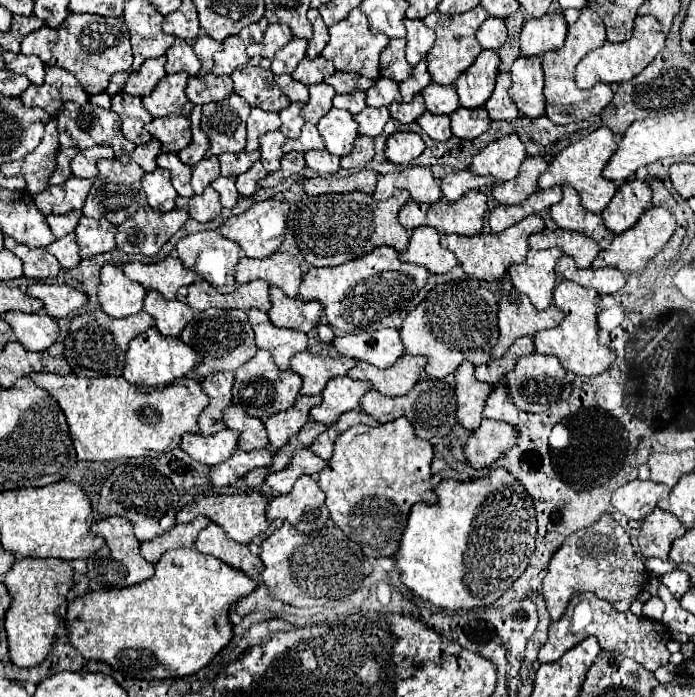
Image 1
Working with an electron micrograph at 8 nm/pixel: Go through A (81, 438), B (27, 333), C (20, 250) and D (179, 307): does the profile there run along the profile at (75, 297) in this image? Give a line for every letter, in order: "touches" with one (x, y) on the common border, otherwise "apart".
A: apart
B: touches (50, 315)
C: touches (42, 281)
D: apart

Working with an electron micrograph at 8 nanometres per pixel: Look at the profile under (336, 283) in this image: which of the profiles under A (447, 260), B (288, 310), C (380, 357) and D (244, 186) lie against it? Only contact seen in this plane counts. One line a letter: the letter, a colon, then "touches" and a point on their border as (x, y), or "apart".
A: touches (413, 263)
B: touches (313, 299)
C: touches (353, 333)
D: apart

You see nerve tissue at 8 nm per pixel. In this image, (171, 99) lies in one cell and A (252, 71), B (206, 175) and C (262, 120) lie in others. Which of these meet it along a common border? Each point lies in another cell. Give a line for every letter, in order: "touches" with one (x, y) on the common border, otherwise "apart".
A: apart
B: apart
C: apart

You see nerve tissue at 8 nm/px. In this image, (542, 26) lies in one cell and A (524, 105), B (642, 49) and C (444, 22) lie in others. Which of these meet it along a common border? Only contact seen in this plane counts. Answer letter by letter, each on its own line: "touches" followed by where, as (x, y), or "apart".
A: touches (530, 55)
B: apart
C: apart

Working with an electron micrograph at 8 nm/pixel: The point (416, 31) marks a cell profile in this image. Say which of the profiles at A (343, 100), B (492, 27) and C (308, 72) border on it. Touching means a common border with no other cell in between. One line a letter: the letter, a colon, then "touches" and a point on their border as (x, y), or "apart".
A: apart
B: apart
C: apart

